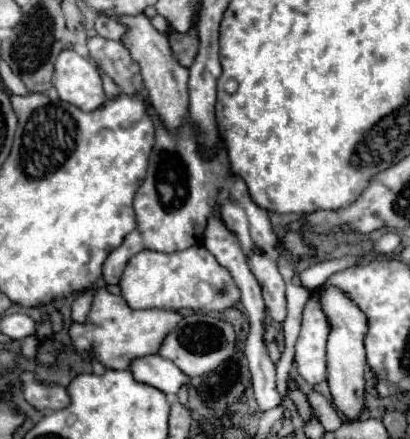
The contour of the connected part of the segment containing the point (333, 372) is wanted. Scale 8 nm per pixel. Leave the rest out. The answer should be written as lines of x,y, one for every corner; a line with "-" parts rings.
322,286
318,290
318,300
330,322
328,384
330,384
332,400
336,410
340,410
348,418
356,418
364,408
364,366
366,366
364,336
368,332
368,320
362,314
362,310
352,302
352,298
336,286

